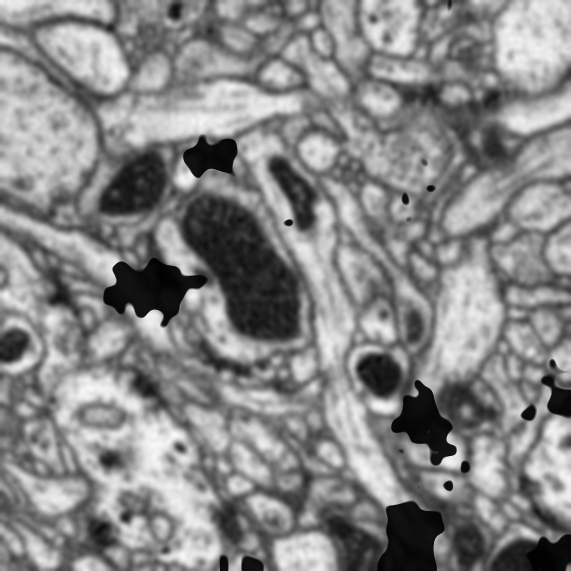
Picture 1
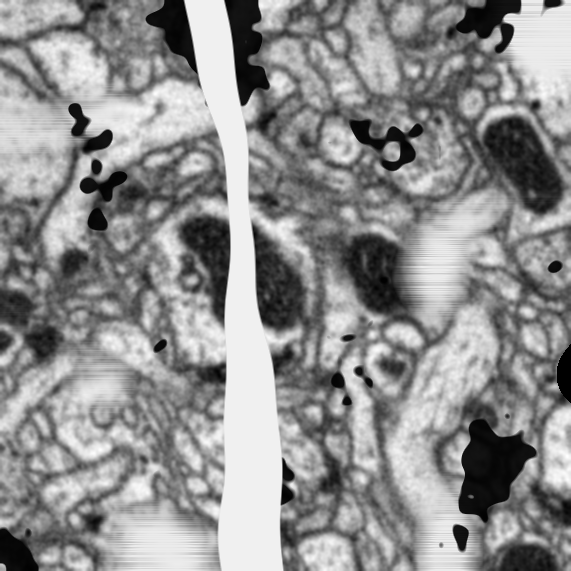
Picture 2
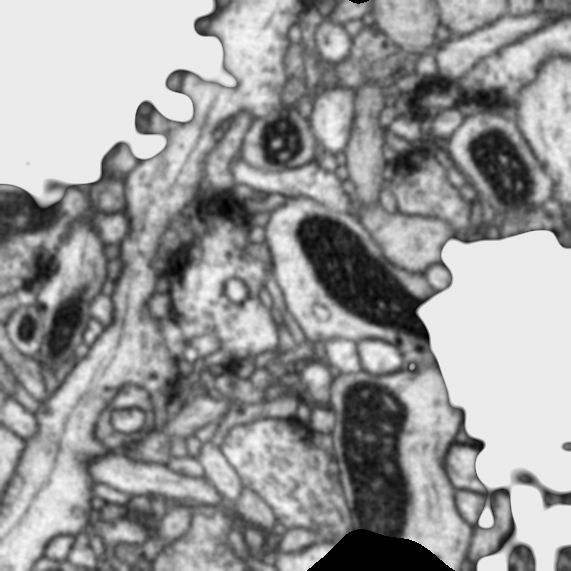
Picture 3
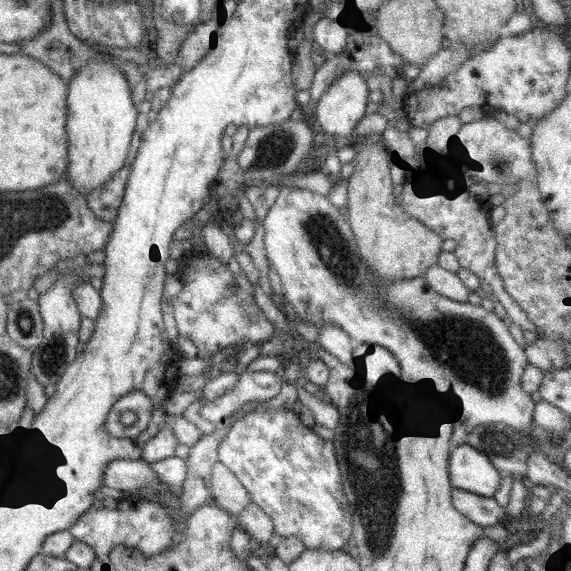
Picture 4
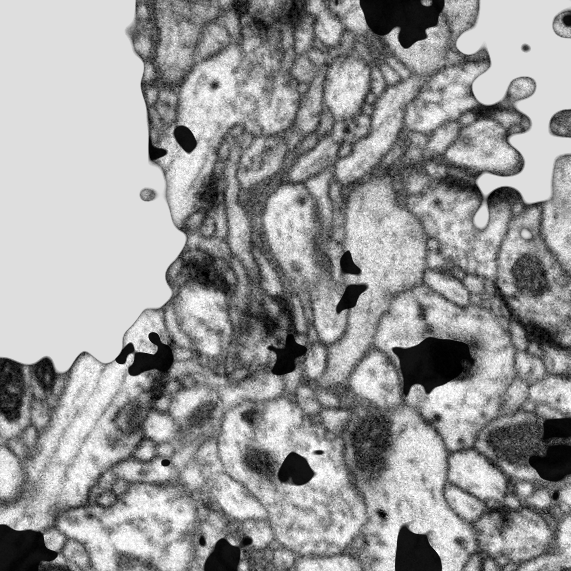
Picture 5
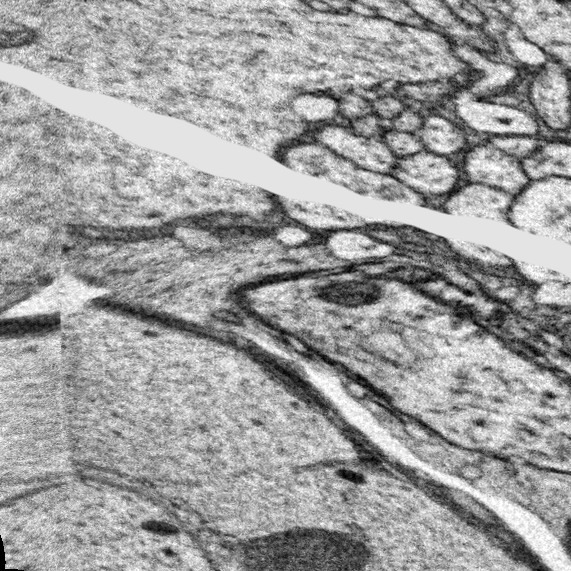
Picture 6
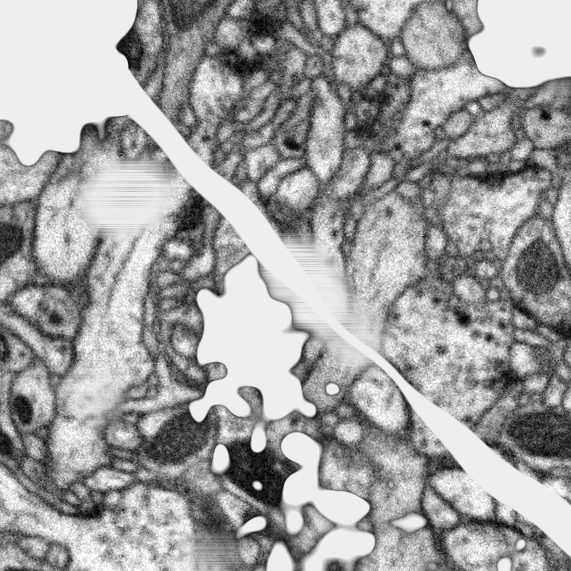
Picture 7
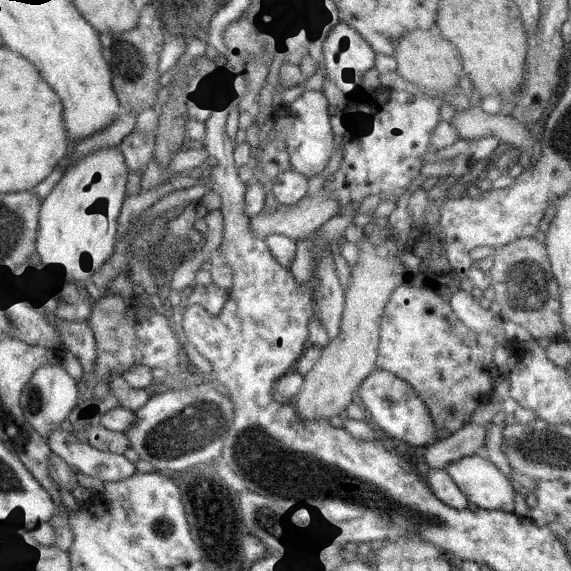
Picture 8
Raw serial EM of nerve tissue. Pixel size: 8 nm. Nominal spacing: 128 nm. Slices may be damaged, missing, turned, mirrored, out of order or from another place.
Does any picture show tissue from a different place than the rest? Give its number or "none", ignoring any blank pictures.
6

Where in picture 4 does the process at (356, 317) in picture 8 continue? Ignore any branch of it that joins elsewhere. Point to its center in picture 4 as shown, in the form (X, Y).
(396, 247)

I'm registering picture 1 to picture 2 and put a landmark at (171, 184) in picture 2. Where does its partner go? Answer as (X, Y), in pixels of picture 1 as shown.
(181, 183)

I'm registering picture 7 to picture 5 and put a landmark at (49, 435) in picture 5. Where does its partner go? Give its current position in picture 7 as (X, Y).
(35, 450)

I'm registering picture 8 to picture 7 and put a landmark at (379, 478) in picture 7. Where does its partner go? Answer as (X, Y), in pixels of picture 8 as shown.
(390, 466)

